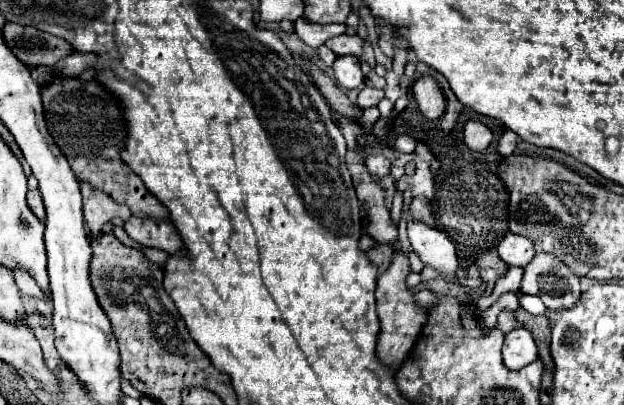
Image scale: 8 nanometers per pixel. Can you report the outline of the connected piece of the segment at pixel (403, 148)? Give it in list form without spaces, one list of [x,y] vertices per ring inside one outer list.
[[[401,135],[401,137],[395,141],[393,149],[399,151],[399,153],[413,153],[413,149],[415,149],[415,139],[409,137],[409,135]]]

